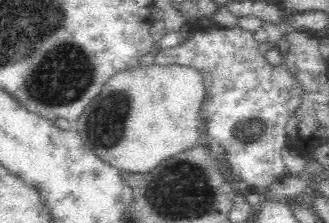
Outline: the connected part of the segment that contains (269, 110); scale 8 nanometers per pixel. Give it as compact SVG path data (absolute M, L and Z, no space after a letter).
M239 26L220 27L219 30L211 30L211 32L190 29L186 31L180 44L154 53L154 62L159 64L169 64L169 62L192 64L195 68L203 70L207 81L206 95L210 100L205 101L200 116L201 120L203 118L207 120L207 134L215 146L224 147L233 173L242 177L241 181L255 189L281 178L281 174L286 171L281 159L281 148L286 142L287 123L296 115L296 110L300 109L306 97L306 88L284 61L279 66L272 66L265 55L257 49L259 45L253 39L253 32Z

